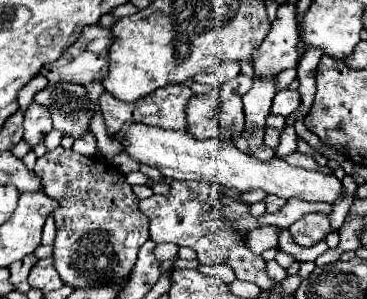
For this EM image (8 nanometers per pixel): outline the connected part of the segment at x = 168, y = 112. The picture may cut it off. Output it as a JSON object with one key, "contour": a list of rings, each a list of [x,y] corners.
{"contour":[[[170,85],[170,87],[160,87],[158,91],[154,91],[152,95],[146,95],[134,103],[124,103],[114,99],[108,91],[104,91],[98,99],[102,115],[104,115],[104,123],[108,129],[108,137],[110,139],[122,139],[120,129],[124,127],[124,123],[144,123],[144,125],[156,125],[162,129],[172,129],[172,131],[186,131],[188,129],[188,121],[186,121],[186,105],[188,101],[194,97],[194,93],[190,91],[190,87],[186,85]]]}

